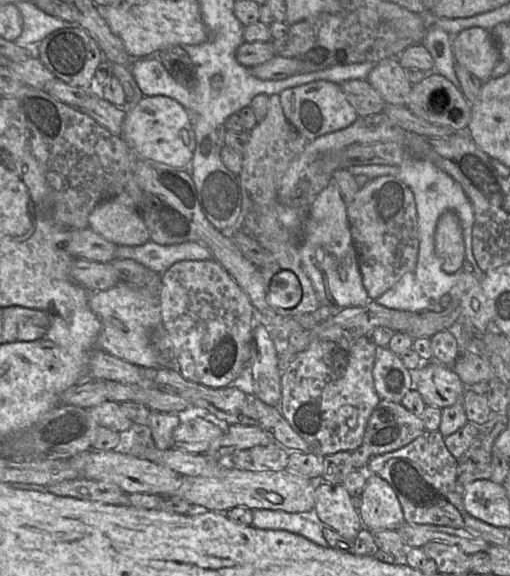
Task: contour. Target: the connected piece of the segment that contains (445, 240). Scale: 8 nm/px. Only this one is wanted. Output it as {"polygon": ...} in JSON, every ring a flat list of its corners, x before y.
{"polygon":[[454,211,444,212,437,221,435,251,445,273,454,274,461,268,465,247,460,220]]}

